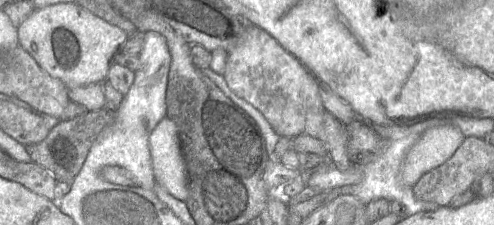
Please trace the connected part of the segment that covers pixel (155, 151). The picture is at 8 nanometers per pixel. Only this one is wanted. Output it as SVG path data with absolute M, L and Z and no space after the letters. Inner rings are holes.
M168 116L151 132L149 146L155 180L175 198L186 201L185 161L176 124Z

